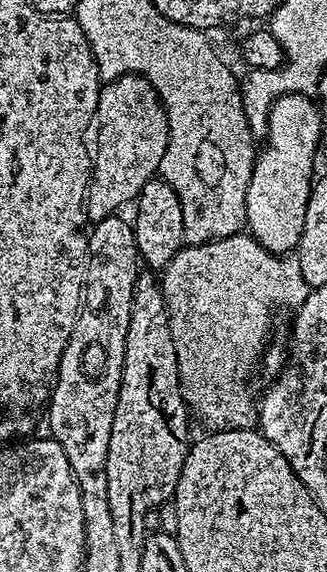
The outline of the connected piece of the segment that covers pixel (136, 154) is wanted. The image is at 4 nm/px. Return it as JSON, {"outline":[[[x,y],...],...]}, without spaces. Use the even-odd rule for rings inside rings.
{"outline":[[[121,75],[118,79],[108,80],[101,88],[101,96],[97,102],[97,118],[96,122],[99,126],[97,131],[97,147],[95,143],[95,154],[91,159],[91,174],[89,176],[89,198],[85,200],[85,214],[90,224],[95,224],[100,219],[106,219],[108,215],[118,214],[124,203],[132,204],[138,193],[143,189],[143,185],[147,185],[147,181],[154,178],[161,170],[161,162],[163,161],[163,153],[167,149],[167,141],[169,140],[169,122],[165,116],[165,106],[161,104],[161,99],[157,95],[157,90],[149,84],[142,75]]]}

